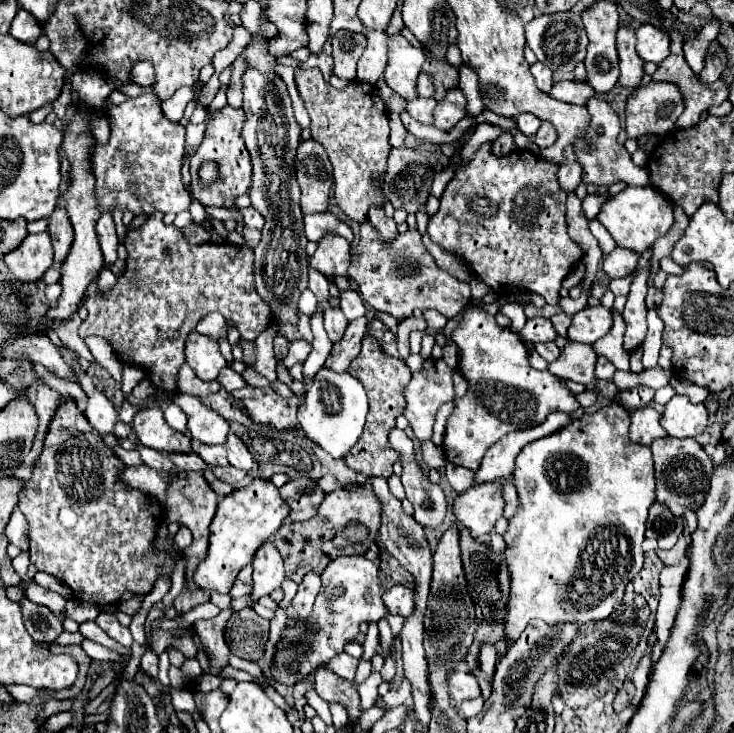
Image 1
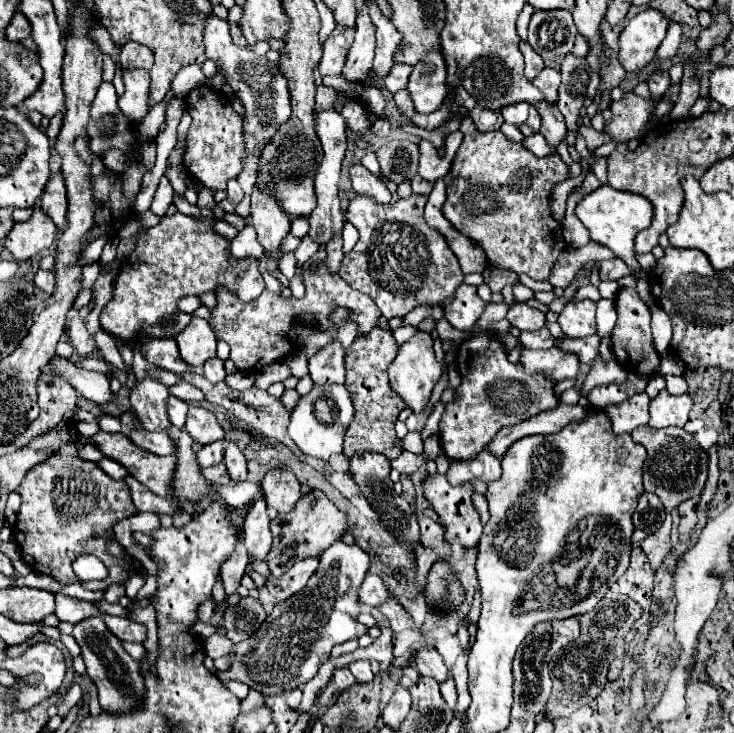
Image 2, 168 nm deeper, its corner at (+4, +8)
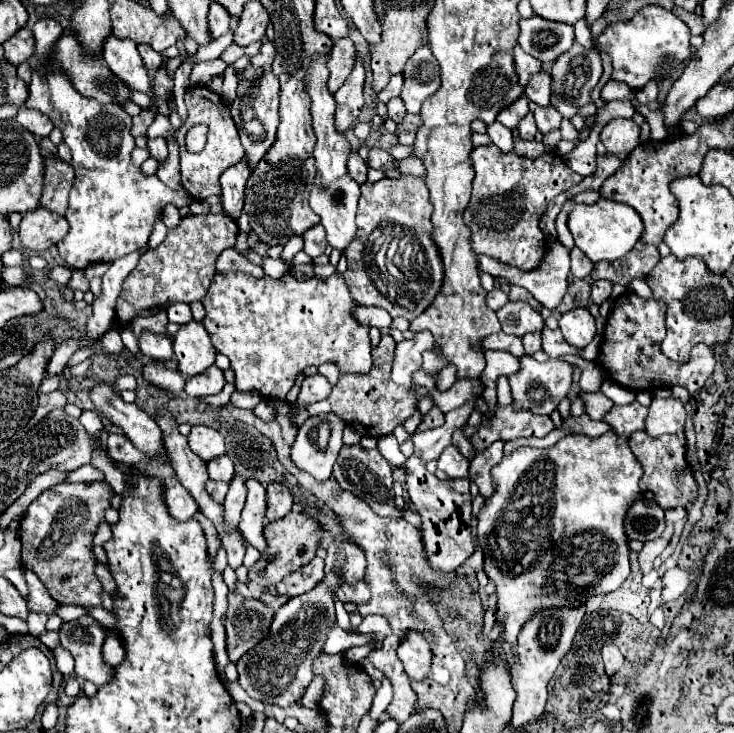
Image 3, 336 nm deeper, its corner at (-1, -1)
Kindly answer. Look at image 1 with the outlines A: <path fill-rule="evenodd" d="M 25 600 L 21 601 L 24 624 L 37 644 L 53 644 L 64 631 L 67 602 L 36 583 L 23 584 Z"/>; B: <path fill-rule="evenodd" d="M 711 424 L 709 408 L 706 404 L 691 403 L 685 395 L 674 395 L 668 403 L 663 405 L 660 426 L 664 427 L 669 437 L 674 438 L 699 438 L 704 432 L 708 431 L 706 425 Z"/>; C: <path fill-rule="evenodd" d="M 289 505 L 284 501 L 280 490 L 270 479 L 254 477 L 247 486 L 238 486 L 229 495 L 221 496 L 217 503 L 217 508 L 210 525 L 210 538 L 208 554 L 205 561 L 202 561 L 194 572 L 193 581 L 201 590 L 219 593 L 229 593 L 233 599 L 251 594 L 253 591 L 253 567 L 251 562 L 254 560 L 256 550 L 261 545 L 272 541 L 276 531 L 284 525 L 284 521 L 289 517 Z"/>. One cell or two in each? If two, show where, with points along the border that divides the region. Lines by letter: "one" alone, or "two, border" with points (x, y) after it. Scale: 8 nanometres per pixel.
A: two, border (26, 599), (38, 604), (44, 604), (62, 622)
B: one
C: two, border (250, 564), (246, 563), (239, 570), (229, 592)

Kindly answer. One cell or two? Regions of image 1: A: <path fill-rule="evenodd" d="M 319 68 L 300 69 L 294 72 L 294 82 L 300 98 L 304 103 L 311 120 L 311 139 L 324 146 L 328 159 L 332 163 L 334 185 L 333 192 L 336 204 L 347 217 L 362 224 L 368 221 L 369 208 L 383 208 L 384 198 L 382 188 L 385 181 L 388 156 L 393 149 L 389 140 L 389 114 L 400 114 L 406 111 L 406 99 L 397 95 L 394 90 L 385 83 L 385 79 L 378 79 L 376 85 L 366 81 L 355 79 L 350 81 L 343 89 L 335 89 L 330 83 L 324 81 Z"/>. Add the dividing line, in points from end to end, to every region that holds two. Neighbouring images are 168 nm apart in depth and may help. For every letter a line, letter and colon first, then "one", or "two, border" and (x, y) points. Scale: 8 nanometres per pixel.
A: two, border (377, 84), (376, 89), (383, 100), (385, 109), (389, 113)

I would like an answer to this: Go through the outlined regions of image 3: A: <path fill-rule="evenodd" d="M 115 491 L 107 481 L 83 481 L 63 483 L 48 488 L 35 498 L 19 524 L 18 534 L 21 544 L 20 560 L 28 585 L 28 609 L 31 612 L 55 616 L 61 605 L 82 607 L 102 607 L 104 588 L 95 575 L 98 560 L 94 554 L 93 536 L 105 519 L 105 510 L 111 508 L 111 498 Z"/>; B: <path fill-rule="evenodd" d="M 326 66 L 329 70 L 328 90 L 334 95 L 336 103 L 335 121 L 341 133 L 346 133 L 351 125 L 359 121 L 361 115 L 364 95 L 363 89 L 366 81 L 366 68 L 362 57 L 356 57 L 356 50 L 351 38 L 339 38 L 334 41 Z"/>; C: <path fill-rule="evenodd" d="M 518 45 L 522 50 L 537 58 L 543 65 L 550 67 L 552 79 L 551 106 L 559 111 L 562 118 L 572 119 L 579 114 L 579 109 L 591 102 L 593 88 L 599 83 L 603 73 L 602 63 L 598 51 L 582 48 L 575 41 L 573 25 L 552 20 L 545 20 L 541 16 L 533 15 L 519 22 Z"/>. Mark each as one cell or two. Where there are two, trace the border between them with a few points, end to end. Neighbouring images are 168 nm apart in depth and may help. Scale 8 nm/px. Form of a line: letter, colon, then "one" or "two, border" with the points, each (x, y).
A: two, border (24, 569), (29, 569), (46, 588), (48, 593), (62, 604)
B: two, border (356, 57), (351, 70), (334, 94)
C: two, border (575, 41), (562, 53), (549, 66)

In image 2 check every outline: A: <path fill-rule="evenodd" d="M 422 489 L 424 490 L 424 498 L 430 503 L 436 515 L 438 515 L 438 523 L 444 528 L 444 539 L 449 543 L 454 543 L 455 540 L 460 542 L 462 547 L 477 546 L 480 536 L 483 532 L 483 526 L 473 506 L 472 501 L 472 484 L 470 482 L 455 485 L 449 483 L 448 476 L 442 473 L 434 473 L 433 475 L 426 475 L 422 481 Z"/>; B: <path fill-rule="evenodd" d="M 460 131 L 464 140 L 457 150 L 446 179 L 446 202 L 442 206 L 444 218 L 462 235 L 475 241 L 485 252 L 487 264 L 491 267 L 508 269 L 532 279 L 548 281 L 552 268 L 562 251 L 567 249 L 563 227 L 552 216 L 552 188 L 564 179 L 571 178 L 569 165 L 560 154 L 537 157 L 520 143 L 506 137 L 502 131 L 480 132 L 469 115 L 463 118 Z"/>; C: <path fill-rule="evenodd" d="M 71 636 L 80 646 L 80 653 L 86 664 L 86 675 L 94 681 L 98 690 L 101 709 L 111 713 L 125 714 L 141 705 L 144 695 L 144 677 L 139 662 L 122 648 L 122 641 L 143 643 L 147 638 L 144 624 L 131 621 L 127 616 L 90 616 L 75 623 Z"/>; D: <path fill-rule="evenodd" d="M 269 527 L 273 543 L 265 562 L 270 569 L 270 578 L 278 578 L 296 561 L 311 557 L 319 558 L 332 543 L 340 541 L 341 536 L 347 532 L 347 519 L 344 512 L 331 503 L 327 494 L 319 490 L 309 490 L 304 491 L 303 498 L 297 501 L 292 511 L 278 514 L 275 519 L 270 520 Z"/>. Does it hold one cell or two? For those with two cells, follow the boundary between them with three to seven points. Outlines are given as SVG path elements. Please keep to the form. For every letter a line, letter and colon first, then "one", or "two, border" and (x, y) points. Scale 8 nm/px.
A: one
B: one
C: two, border (103, 616), (103, 622), (121, 641)
D: one

